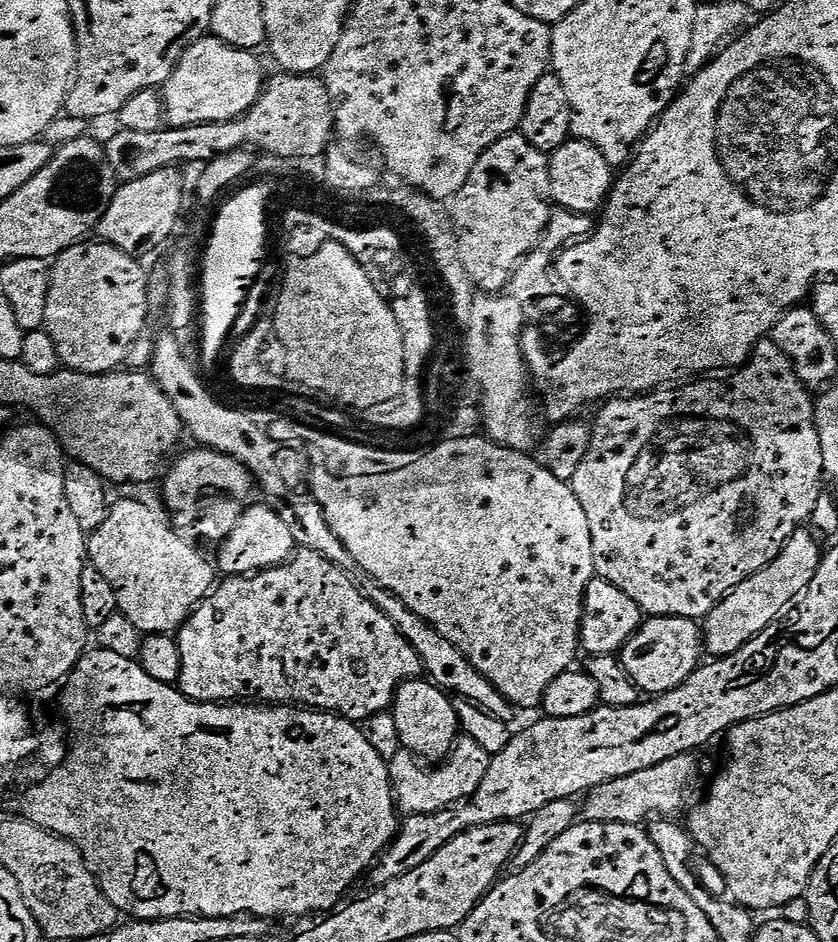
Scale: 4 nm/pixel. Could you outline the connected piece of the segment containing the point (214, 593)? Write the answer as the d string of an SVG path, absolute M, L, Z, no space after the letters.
M293 551L282 564L273 568L264 568L247 576L230 576L220 581L212 591L193 609L188 619L176 629L174 639L180 662L178 690L187 700L198 704L217 702L259 702L264 706L299 706L304 710L330 712L334 716L343 716L345 720L363 722L368 717L385 711L392 703L392 694L403 680L415 680L421 675L420 659L400 631L381 614L367 595L364 596L352 585L350 577L343 567L332 564L313 552Z

